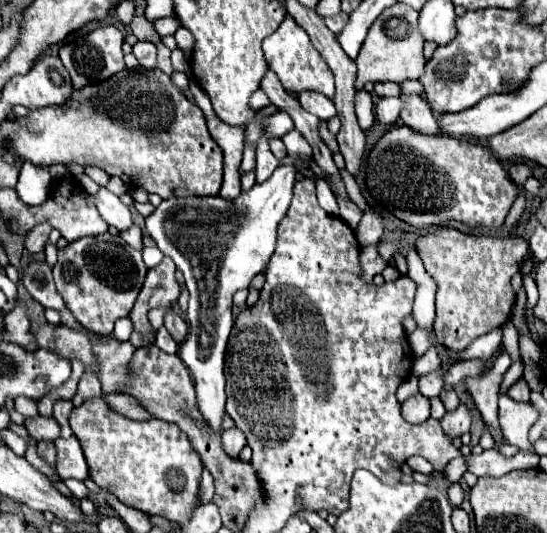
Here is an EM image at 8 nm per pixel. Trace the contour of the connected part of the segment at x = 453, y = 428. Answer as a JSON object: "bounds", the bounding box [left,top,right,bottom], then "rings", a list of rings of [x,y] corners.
{"bounds":[440,405,472,437],"rings":[[[458,405],[454,411],[448,411],[442,419],[440,419],[444,431],[450,435],[450,437],[458,437],[466,431],[470,431],[470,425],[472,425],[472,411],[470,407],[466,405]]]}

